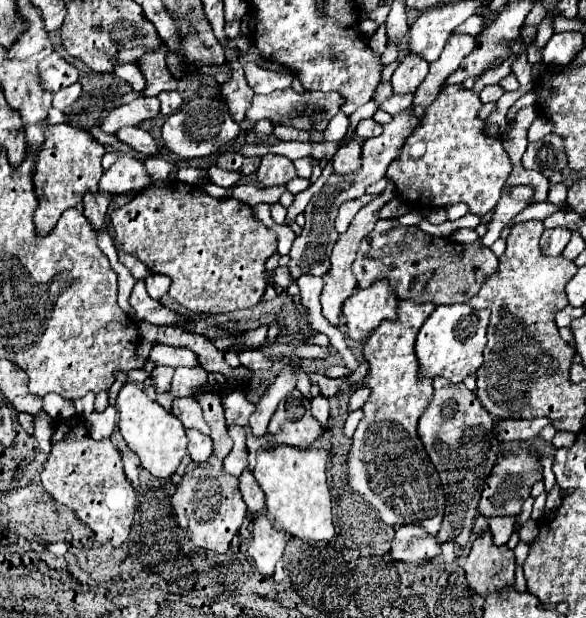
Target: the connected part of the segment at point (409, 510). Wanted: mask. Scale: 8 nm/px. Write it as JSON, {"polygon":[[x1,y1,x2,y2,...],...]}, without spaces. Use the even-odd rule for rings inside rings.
{"polygon":[[400,299,398,301,398,319,380,323,372,335,364,343,364,359,370,363,368,369,368,381,366,385,372,389,372,395,364,403,362,411,364,417,358,423,358,429,352,437,352,449,348,459,348,485,358,491,376,511,378,517,384,521,384,515,400,515,400,525,404,523,418,523,426,527,428,533,436,535,442,519,444,519,444,493,440,487,440,477,436,467,432,465,430,457,426,455,418,435,416,435,416,423,424,409,430,403,432,397,432,381,430,379,418,379,418,357,414,355,414,341,418,335,418,329,422,323,430,317,430,313,436,309,432,303,420,303,414,299]]}

